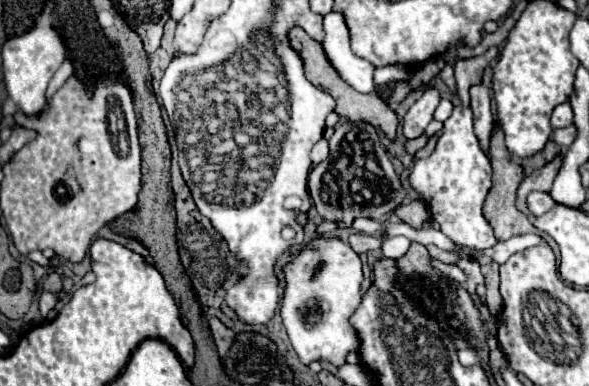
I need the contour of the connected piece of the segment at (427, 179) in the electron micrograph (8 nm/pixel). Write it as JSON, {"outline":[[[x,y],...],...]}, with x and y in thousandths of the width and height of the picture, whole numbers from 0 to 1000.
{"outline":[[[783,269],[769,280],[769,295],[752,316],[752,337],[735,399],[705,420],[694,451],[694,477],[725,523],[732,565],[745,575],[745,596],[779,642],[786,642],[786,653],[772,658],[796,663],[813,684],[837,679],[837,668],[817,658],[817,648],[844,632],[834,585],[817,549],[823,508],[834,487],[834,425],[817,394],[813,363],[803,342],[800,280]]]}

